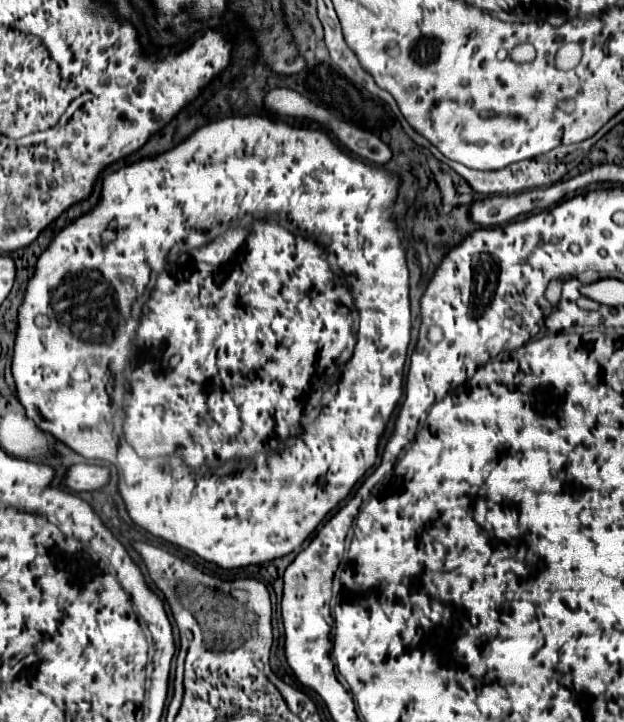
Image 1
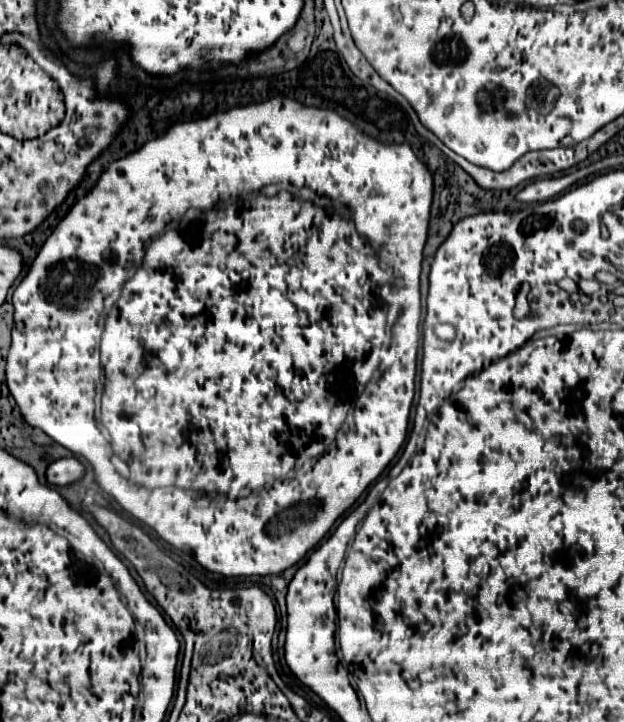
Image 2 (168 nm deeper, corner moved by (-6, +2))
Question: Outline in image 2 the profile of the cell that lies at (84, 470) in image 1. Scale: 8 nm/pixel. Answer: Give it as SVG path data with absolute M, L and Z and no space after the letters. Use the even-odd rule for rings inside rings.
M61 458L55 460L47 468L47 480L53 486L67 486L73 482L79 482L85 476L85 466L77 458Z

